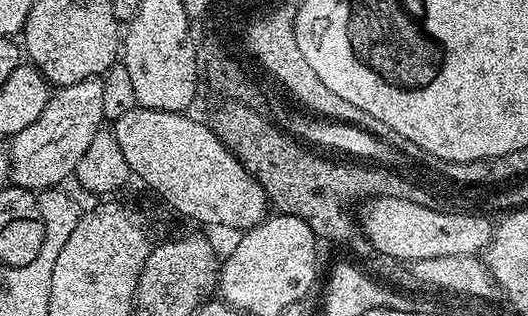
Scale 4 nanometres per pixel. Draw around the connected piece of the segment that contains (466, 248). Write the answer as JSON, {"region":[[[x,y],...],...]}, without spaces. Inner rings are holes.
{"region":[[[390,195],[374,197],[364,204],[359,211],[359,227],[369,238],[369,243],[381,255],[389,259],[426,259],[427,257],[463,257],[464,255],[480,256],[493,242],[494,224],[488,223],[489,219],[484,214],[466,213],[464,211],[436,211],[425,208],[423,205],[412,203],[410,199],[396,199]]]}

